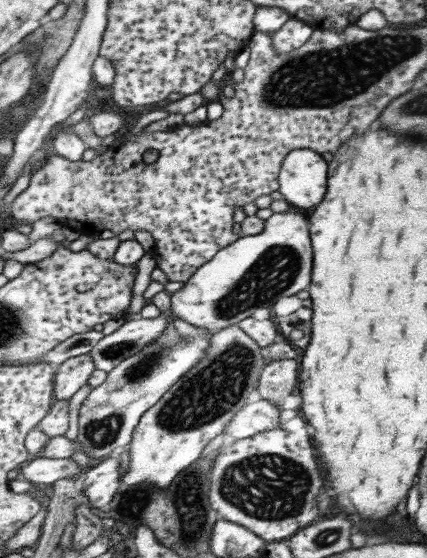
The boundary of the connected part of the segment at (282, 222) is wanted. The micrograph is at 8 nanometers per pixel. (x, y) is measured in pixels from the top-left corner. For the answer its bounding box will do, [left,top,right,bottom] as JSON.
[169,208,312,332]

